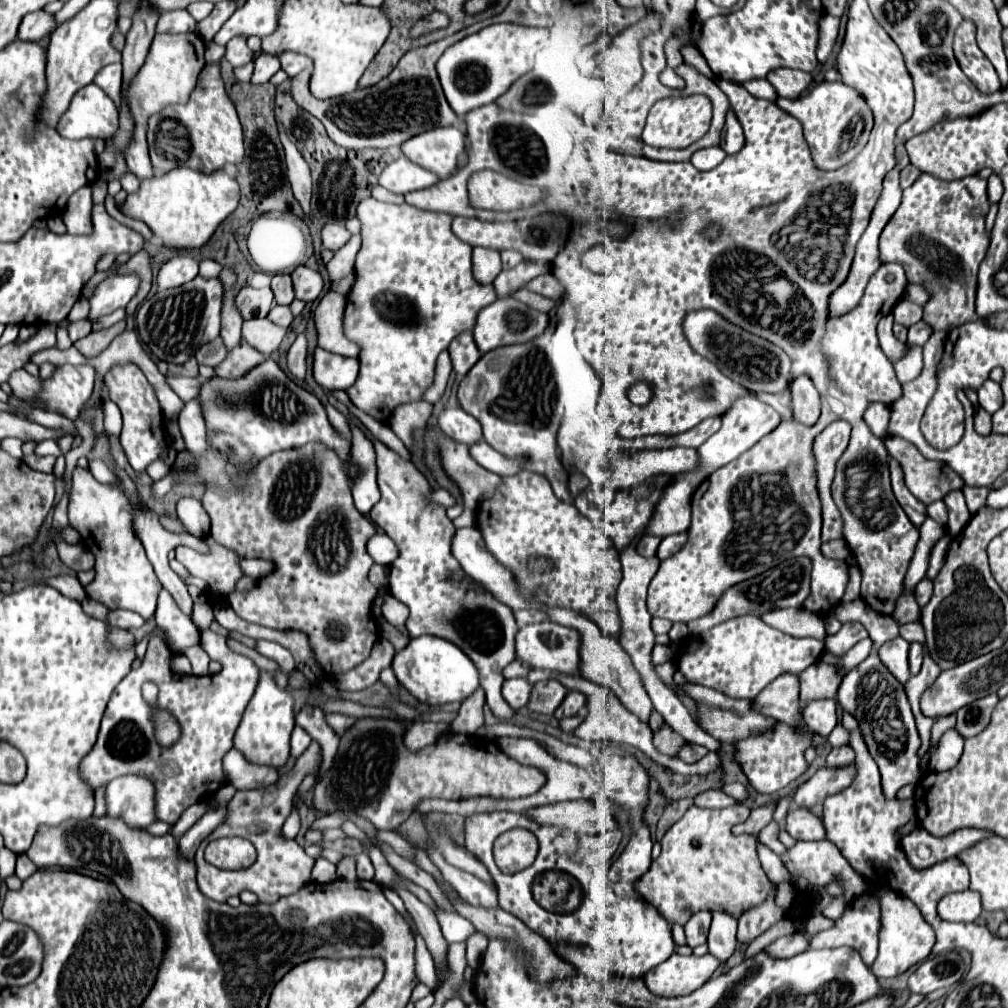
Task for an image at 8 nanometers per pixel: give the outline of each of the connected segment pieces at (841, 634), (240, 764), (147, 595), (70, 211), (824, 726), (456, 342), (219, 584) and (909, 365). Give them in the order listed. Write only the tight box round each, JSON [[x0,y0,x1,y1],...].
[[825,623,869,657],[223,749,279,789],[69,467,163,619],[63,187,91,235],[803,699,837,737],[449,331,481,375],[175,537,243,601],[893,345,923,383]]

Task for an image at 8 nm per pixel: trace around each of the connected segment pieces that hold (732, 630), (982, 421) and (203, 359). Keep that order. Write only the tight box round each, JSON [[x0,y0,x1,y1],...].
[[675,615,823,699],[975,409,991,435],[195,339,227,367]]

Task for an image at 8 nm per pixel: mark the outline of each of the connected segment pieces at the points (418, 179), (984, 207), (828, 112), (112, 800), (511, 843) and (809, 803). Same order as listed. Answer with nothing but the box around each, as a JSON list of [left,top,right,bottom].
[[379,157,439,195],[879,173,989,331],[777,81,873,171],[107,775,155,827],[495,828,539,874],[795,763,855,807]]

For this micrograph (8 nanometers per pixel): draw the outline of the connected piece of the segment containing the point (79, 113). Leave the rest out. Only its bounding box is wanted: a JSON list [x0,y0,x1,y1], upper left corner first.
[57,83,119,139]

